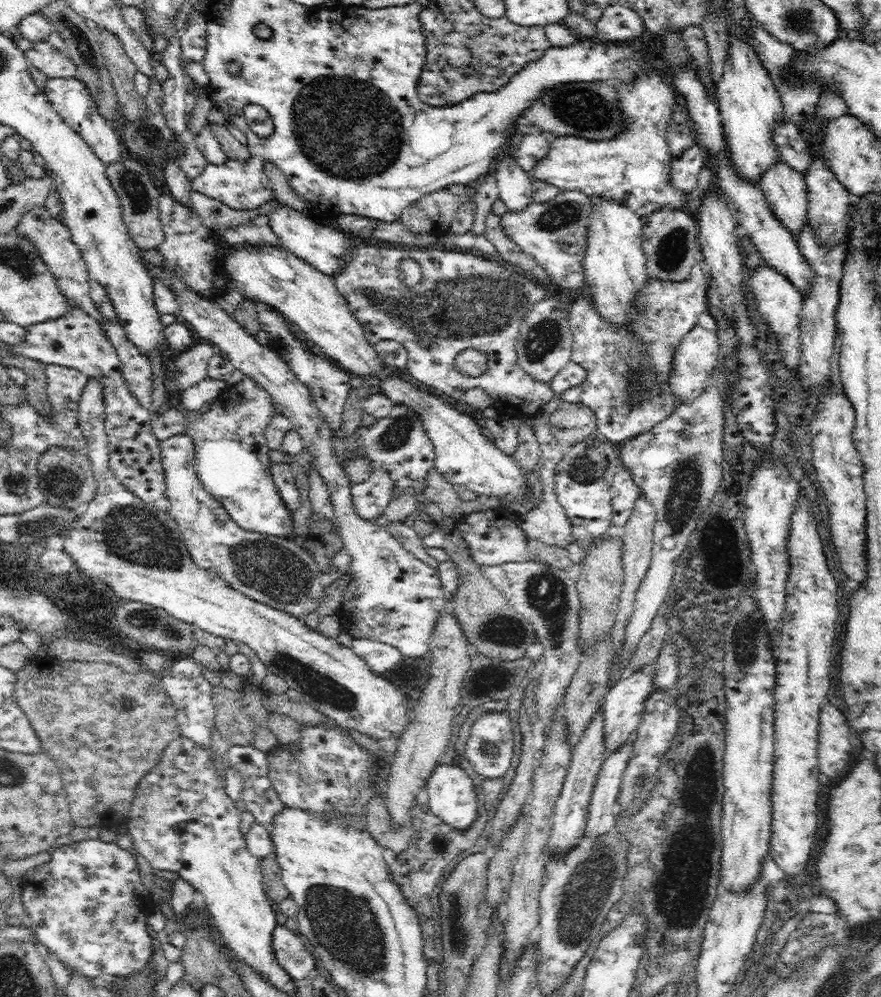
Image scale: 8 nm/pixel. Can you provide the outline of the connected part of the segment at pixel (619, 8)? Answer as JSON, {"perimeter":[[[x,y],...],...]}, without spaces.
{"perimeter":[[[612,5],[603,9],[603,15],[595,26],[596,34],[592,38],[603,42],[624,42],[647,35],[642,17],[636,11],[622,5]]]}

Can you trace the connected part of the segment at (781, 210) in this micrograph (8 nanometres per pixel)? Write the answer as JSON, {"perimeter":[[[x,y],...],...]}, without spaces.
{"perimeter":[[[778,161],[761,176],[759,187],[774,217],[794,235],[807,223],[808,191],[805,174]]]}

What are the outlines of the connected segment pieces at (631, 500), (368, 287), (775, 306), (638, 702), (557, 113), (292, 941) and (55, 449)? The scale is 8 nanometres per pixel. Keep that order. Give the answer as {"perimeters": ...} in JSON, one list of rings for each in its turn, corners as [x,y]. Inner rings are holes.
{"perimeters":[[[[620,468],[611,484],[613,525],[624,526],[626,524],[634,510],[636,499],[642,492],[640,485],[634,483],[631,473],[625,468]]],[[[357,241],[355,246],[352,247],[347,254],[345,267],[342,267],[337,273],[334,273],[333,277],[338,292],[340,292],[340,294],[342,294],[342,296],[344,296],[344,298],[348,301],[350,312],[352,312],[352,314],[354,314],[354,316],[360,321],[360,324],[364,329],[366,338],[369,340],[369,343],[375,345],[378,341],[390,339],[403,344],[408,351],[408,358],[410,358],[409,367],[406,368],[408,374],[411,374],[413,378],[419,380],[421,386],[436,388],[436,390],[440,390],[440,392],[444,392],[444,394],[447,394],[449,397],[455,399],[457,401],[457,405],[460,408],[465,410],[472,410],[462,401],[464,394],[469,389],[481,391],[486,396],[490,397],[492,399],[491,406],[497,410],[500,410],[502,406],[514,407],[518,410],[521,410],[521,414],[523,416],[536,416],[544,409],[544,406],[548,402],[551,402],[553,399],[555,399],[555,393],[552,391],[550,383],[534,380],[534,378],[532,378],[525,370],[520,368],[520,365],[517,361],[515,344],[519,335],[519,326],[524,320],[526,313],[531,309],[531,306],[534,306],[534,303],[537,303],[546,297],[546,295],[544,295],[544,288],[542,288],[542,283],[534,283],[532,280],[524,277],[524,274],[520,269],[511,267],[500,259],[494,260],[487,256],[474,256],[471,253],[438,250],[431,247],[421,248],[419,250],[403,250],[401,248],[376,248],[376,246],[369,243]],[[405,258],[412,258],[416,260],[422,269],[423,275],[421,277],[421,281],[414,287],[406,287],[406,285],[404,285],[404,283],[402,283],[398,277],[398,266],[400,266],[400,262],[402,262],[402,260]],[[467,348],[474,348],[486,353],[487,355],[487,368],[485,372],[478,377],[465,377],[464,375],[460,374],[456,367],[454,367],[454,358],[456,358],[456,355]]],[[[766,264],[747,273],[747,276],[750,278],[752,292],[755,294],[756,301],[758,301],[757,311],[767,320],[772,334],[774,333],[777,338],[782,363],[796,372],[801,357],[800,321],[798,316],[802,308],[802,293],[788,280],[788,277],[784,277],[784,275]]],[[[654,664],[643,666],[631,675],[625,675],[618,679],[609,690],[602,702],[602,715],[604,715],[604,747],[606,758],[626,741],[636,734],[636,730],[642,720],[645,701],[655,692],[654,689]]],[[[606,81],[565,82],[550,87],[521,114],[552,137],[578,137],[590,141],[608,140],[625,129],[625,119],[619,110],[616,87]]],[[[276,926],[272,939],[275,960],[294,980],[307,978],[310,970],[319,966],[311,949],[286,926]]],[[[50,446],[42,453],[37,465],[39,489],[52,506],[76,510],[82,503],[88,503],[97,491],[97,482],[87,455],[66,446]]]]}

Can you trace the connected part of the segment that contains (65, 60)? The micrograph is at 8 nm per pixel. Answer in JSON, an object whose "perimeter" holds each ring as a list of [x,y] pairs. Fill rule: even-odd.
{"perimeter":[[[48,40],[33,44],[26,53],[32,67],[44,72],[49,78],[72,78],[77,67],[69,56],[60,53],[59,48],[52,46]]]}

